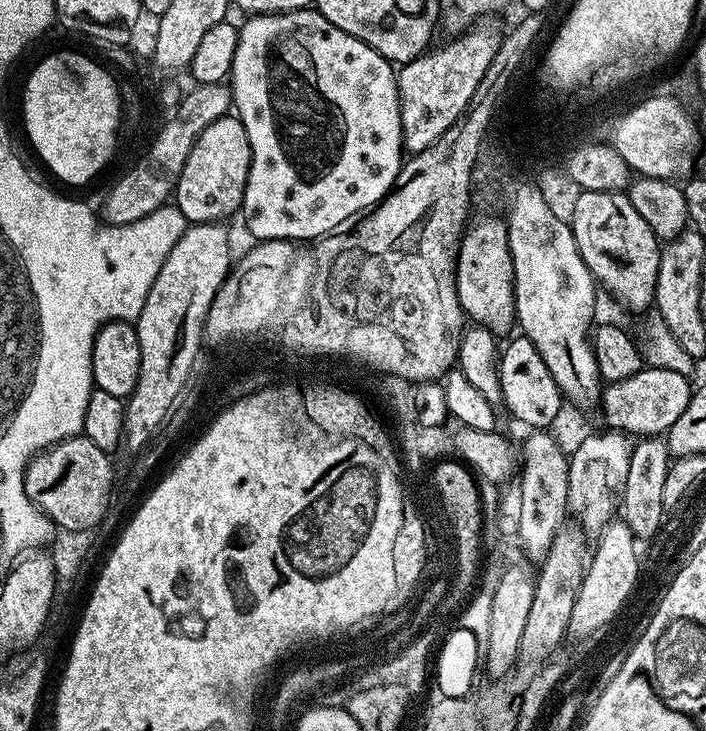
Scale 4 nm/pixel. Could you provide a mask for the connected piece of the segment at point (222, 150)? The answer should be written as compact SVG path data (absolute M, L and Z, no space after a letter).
M229 114L210 122L210 126L198 134L190 150L190 158L186 158L186 166L182 166L182 174L176 183L174 206L182 210L189 225L227 221L227 216L241 211L251 161L250 138L246 138L239 116Z

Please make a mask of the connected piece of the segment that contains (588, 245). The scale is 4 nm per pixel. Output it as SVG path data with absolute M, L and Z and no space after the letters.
M582 190L570 225L574 242L596 284L632 312L651 309L656 298L662 244L634 209L627 193Z

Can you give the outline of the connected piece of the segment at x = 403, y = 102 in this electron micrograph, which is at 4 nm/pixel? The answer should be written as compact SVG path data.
M477 22L463 29L451 37L449 44L425 51L423 56L414 58L397 71L405 153L426 150L432 143L438 142L438 138L450 129L454 121L464 115L478 82L482 81L500 46L501 30L488 23L492 22Z

